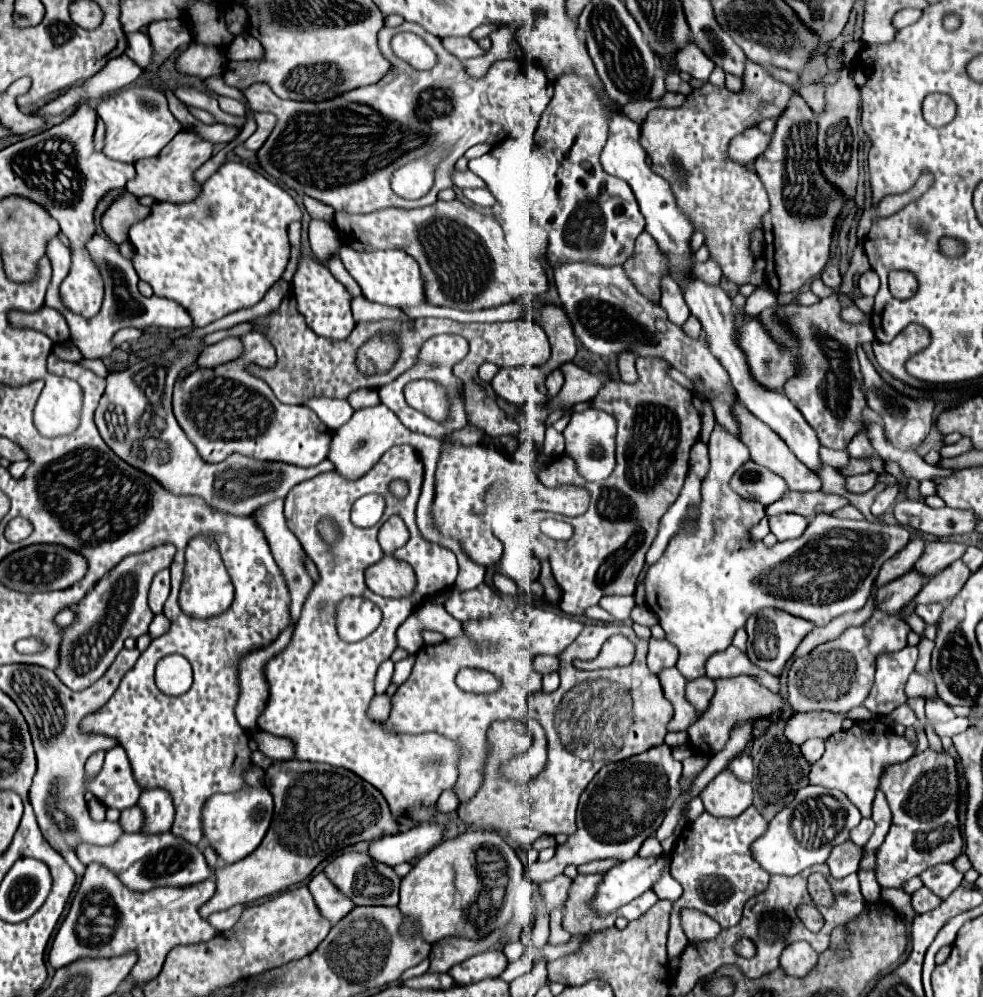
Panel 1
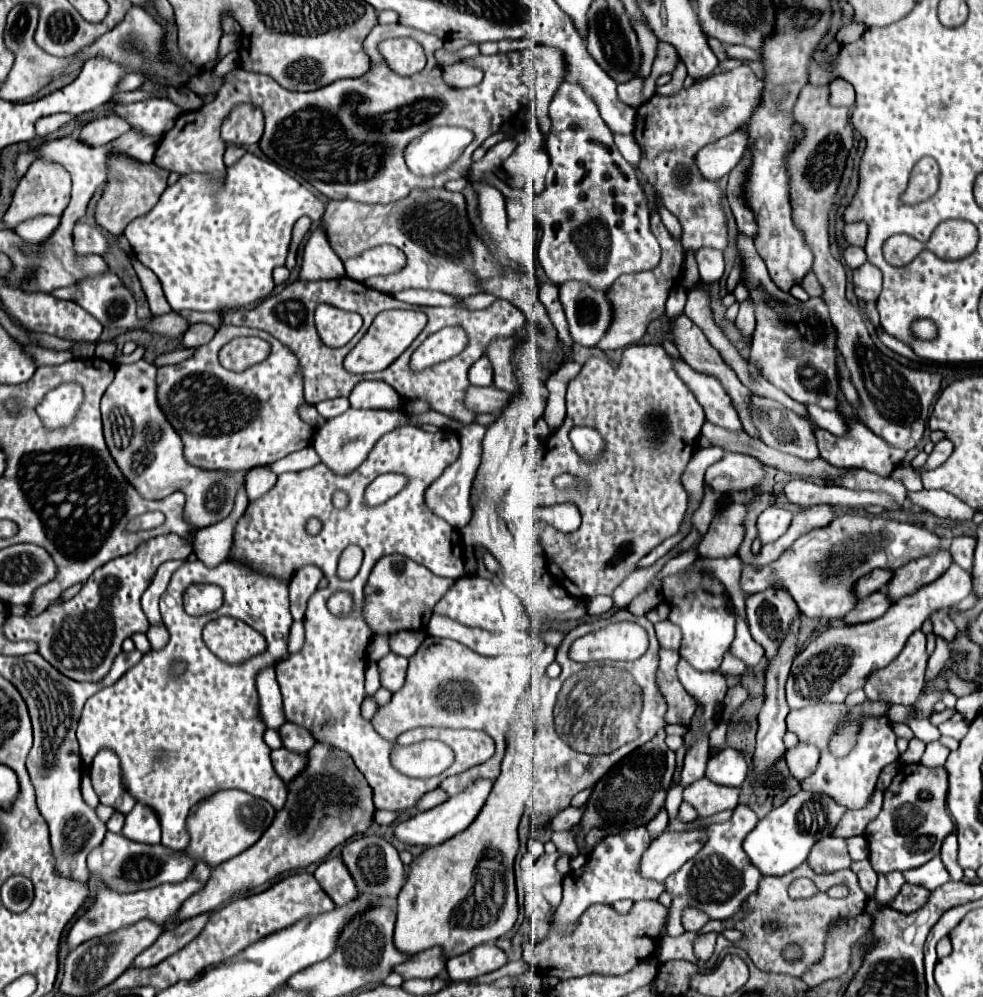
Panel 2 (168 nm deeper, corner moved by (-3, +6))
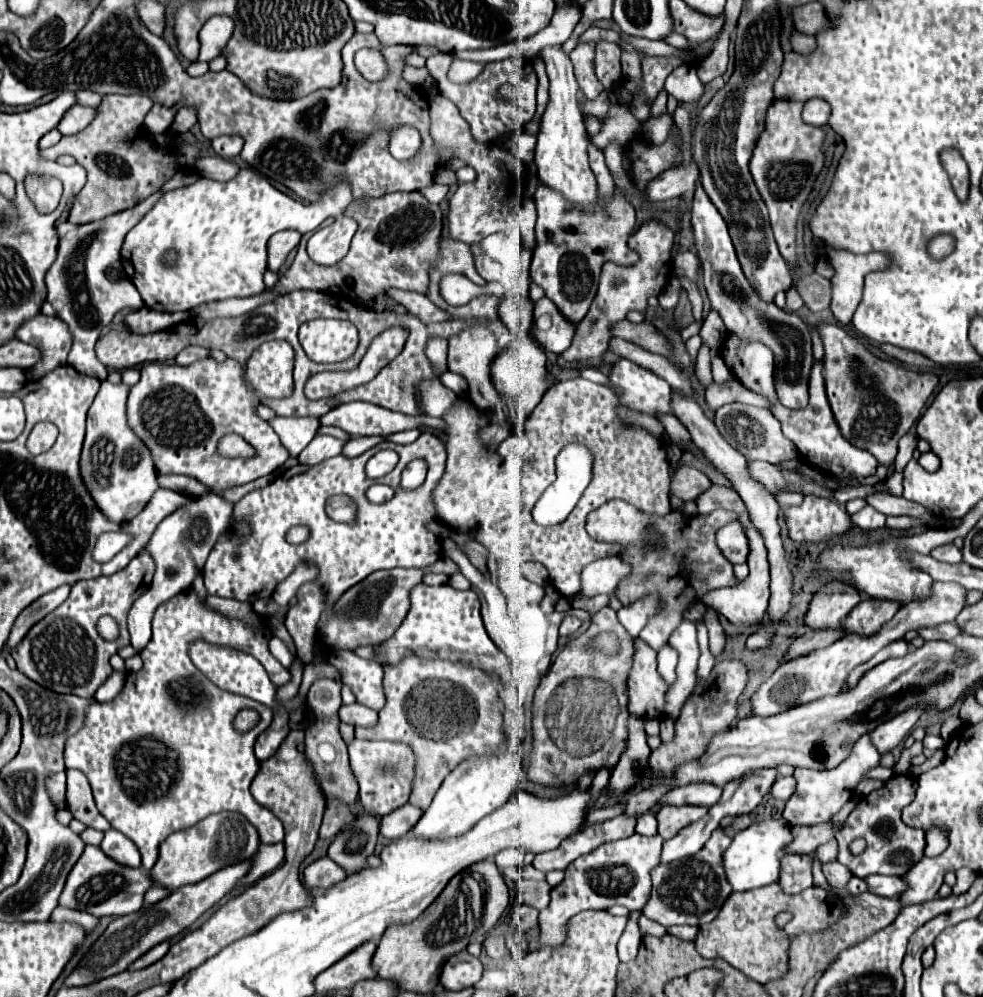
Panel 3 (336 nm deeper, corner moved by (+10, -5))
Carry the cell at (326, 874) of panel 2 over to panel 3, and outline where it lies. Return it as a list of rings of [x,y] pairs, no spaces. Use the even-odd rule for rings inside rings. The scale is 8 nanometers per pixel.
[[[324,856],[324,858],[312,862],[310,866],[304,868],[304,886],[306,888],[318,888],[318,886],[328,888],[328,886],[332,886],[344,878],[346,878],[344,868],[338,866],[328,856]]]

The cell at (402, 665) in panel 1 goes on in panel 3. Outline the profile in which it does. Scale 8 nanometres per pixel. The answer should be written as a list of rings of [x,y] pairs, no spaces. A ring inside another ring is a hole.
[[[332,650],[330,664],[338,668],[342,684],[346,684],[354,692],[358,704],[368,706],[372,710],[382,710],[382,706],[384,706],[384,690],[382,690],[382,676],[384,676],[384,672],[382,672],[382,666],[378,662],[358,658],[350,650]]]

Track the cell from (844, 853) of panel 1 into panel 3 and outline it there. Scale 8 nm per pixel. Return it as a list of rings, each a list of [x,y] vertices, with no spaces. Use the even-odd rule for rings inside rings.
[[[786,854],[780,858],[778,884],[784,894],[800,894],[812,886],[812,862],[806,854]]]

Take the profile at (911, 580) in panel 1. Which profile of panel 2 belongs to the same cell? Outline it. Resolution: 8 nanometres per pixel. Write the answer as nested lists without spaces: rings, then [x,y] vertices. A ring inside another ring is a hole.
[[[875,591],[875,593],[871,593],[869,597],[861,599],[859,605],[857,605],[851,613],[847,613],[845,623],[865,623],[865,621],[877,619],[877,617],[881,617],[889,607],[891,607],[891,599],[889,599],[887,591]]]

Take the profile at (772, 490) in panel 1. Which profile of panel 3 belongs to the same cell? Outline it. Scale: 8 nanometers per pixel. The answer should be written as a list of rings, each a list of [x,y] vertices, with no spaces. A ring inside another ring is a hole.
[[[682,464],[670,474],[670,494],[680,500],[696,500],[710,486],[710,478],[694,466]]]

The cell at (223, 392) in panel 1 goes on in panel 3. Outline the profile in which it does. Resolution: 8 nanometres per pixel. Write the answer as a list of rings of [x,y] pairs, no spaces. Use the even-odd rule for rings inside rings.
[[[286,340],[264,342],[260,348],[254,350],[254,354],[250,356],[250,360],[244,366],[240,366],[236,360],[230,360],[230,358],[222,364],[216,362],[214,358],[206,358],[194,366],[148,362],[140,368],[138,384],[132,386],[128,392],[128,402],[126,402],[128,426],[150,450],[158,474],[184,474],[184,476],[190,476],[190,478],[196,478],[198,482],[202,482],[210,492],[222,494],[228,488],[242,486],[260,476],[272,474],[276,468],[280,468],[290,458],[286,448],[282,448],[278,434],[272,432],[272,428],[268,426],[266,420],[258,418],[254,408],[258,404],[262,404],[262,398],[290,396],[290,392],[294,388],[292,368],[294,368],[294,350]],[[198,378],[204,378],[206,384],[198,386]],[[226,434],[242,436],[256,450],[256,456],[250,460],[220,458],[216,452],[216,442]]]

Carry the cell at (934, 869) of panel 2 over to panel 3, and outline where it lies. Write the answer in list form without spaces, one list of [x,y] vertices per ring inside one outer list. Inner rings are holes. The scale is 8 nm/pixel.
[[[872,874],[872,876],[866,876],[864,882],[868,884],[870,892],[874,892],[878,896],[886,896],[886,898],[898,898],[898,892],[902,892],[902,888],[906,888],[906,884],[902,884],[902,880],[898,876]]]

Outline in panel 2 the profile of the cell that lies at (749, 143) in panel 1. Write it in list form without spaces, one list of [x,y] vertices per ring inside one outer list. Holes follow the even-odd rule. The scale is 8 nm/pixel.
[[[737,129],[735,133],[703,147],[695,157],[703,177],[717,181],[723,175],[727,175],[739,163],[739,159],[743,157],[747,143],[749,143],[747,131]]]

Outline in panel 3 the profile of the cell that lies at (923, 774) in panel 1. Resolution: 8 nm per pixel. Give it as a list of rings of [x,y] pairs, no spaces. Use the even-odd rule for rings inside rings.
[[[894,774],[880,790],[874,790],[868,796],[864,796],[846,818],[846,824],[836,832],[838,862],[848,866],[854,876],[858,878],[866,878],[868,874],[900,876],[912,864],[922,860],[924,846],[926,846],[924,830],[906,826],[900,818],[902,808],[914,800],[914,788],[916,788],[916,782],[910,776]],[[854,838],[864,838],[868,842],[868,848],[860,856],[852,856],[846,848]]]

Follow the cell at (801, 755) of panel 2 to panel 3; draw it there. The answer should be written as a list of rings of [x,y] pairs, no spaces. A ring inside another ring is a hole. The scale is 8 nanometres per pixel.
[[[778,776],[778,780],[774,782],[770,794],[776,800],[788,800],[794,794],[794,784],[796,784],[796,780],[792,776]]]

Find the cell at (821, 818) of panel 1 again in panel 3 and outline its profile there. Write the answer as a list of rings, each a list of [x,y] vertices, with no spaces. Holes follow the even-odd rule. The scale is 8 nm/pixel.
[[[766,820],[738,832],[722,856],[726,880],[730,882],[732,892],[746,892],[776,882],[780,872],[782,848],[788,842],[790,842],[790,826],[786,824],[786,820]]]

